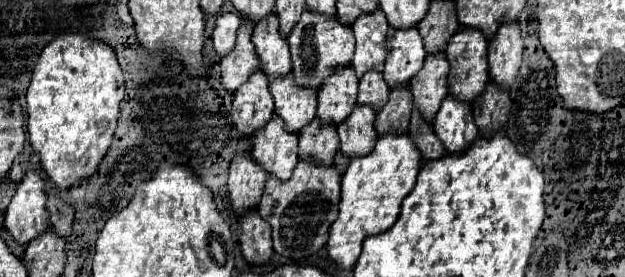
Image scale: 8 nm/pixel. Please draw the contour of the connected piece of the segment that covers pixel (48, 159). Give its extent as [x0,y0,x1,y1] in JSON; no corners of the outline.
[27,32,123,188]

